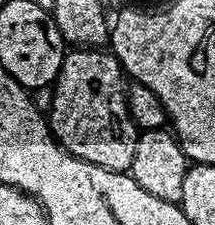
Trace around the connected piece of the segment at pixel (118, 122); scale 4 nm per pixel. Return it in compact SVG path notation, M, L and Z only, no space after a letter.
M78 47L76 49L69 49L65 52L65 60L57 74L57 82L52 84L53 89L53 104L51 105L47 114L47 122L49 124L50 132L54 139L63 150L71 153L76 159L87 161L91 165L99 165L108 171L119 171L122 173L128 172L131 161L135 161L135 145L137 144L137 136L139 128L137 123L131 117L129 106L127 105L127 97L125 92L127 90L127 76L124 69L121 67L121 62L117 60L117 56L109 49L98 49L95 47Z

